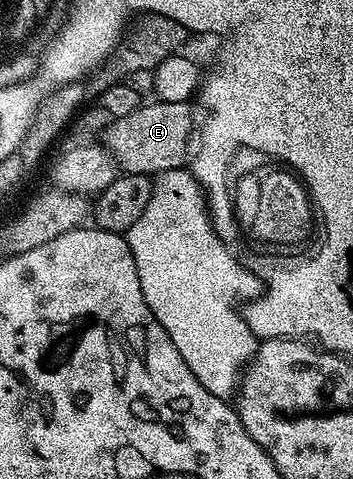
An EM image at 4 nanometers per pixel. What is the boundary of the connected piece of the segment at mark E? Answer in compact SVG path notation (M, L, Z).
M159 99L141 105L130 115L112 121L102 134L102 144L116 160L124 173L147 173L155 175L181 168L189 160L188 136L193 136L193 106L187 101L166 103Z

